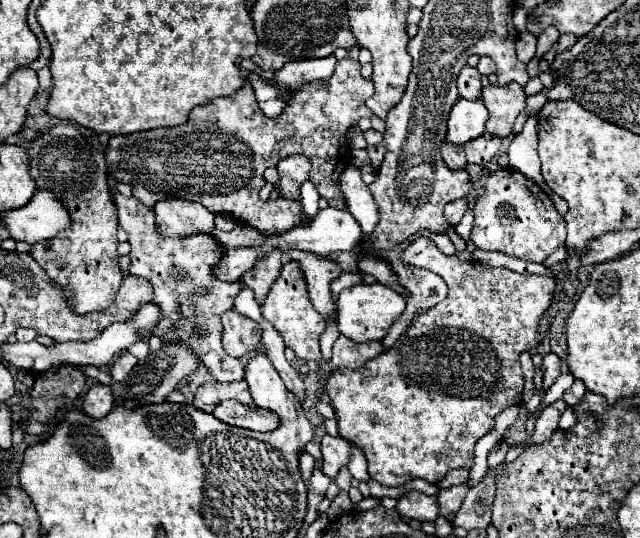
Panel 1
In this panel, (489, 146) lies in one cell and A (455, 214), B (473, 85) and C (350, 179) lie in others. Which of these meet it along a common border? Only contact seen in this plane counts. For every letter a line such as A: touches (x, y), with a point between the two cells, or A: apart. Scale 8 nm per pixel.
A: apart
B: apart
C: apart

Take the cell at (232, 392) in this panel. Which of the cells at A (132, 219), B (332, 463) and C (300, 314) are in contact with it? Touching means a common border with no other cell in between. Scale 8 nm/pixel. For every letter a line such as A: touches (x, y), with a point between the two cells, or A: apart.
A: touches (229, 381)
B: apart
C: apart

